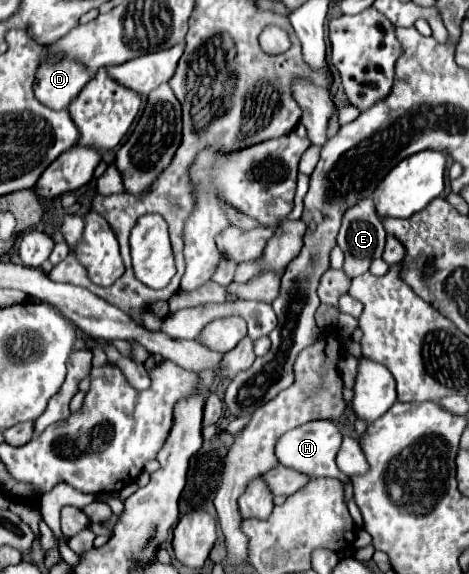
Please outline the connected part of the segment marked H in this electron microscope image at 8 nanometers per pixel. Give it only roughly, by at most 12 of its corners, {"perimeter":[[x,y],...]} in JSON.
{"perimeter":[[310,421],[276,443],[284,467],[312,479],[336,477],[338,423]]}

